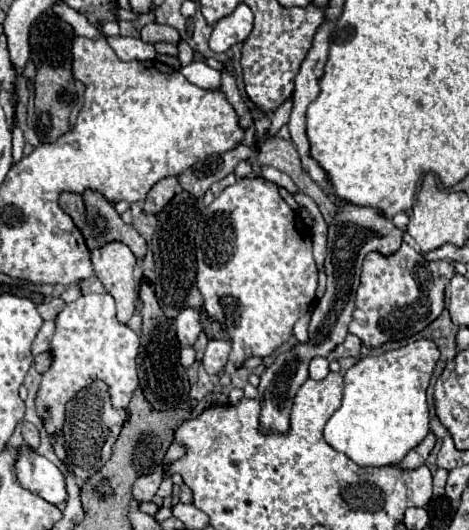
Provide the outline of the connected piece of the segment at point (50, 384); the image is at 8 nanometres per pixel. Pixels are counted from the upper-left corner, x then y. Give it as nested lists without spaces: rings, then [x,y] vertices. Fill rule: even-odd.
[[[88,293],[68,303],[56,317],[56,333],[50,343],[52,365],[42,375],[36,393],[36,411],[48,435],[56,435],[64,425],[64,407],[78,391],[100,379],[108,385],[112,407],[124,409],[138,387],[136,357],[140,351],[140,337],[116,319],[116,303],[110,293]]]

